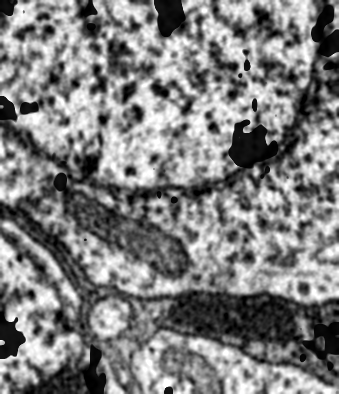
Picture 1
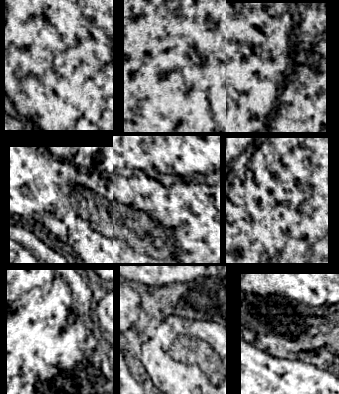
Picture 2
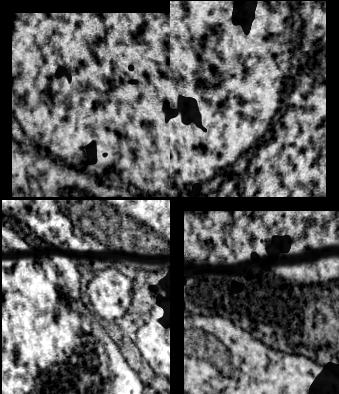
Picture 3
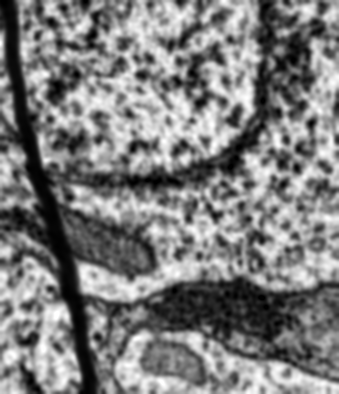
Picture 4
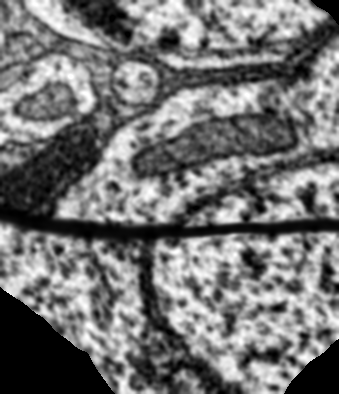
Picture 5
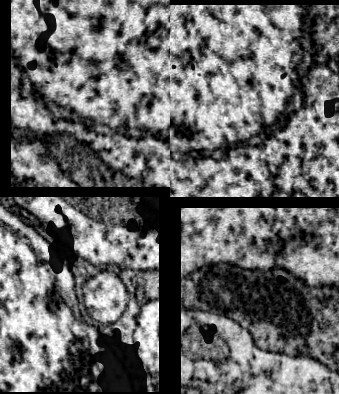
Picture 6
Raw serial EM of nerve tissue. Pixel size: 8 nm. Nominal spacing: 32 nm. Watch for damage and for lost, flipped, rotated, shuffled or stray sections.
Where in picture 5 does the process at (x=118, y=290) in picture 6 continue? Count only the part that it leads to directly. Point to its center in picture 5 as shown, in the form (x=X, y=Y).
(x=135, y=81)

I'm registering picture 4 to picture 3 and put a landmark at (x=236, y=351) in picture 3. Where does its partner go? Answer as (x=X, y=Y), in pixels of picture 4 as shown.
(x=211, y=361)

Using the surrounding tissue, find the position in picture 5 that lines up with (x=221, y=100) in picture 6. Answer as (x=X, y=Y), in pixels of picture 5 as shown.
(x=197, y=256)

